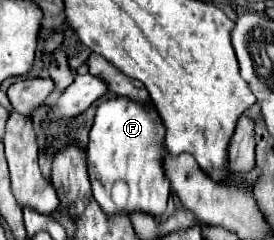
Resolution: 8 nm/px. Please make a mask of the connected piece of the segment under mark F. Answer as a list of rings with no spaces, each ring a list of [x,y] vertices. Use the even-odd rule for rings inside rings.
[[[117,96],[117,98],[111,98],[111,100],[101,102],[97,107],[95,122],[93,122],[93,128],[91,128],[91,132],[89,132],[87,164],[89,164],[89,178],[91,178],[91,186],[93,186],[93,196],[95,196],[95,200],[99,202],[99,206],[105,210],[105,214],[117,214],[117,212],[131,214],[131,212],[139,210],[139,212],[145,212],[145,214],[151,214],[151,216],[161,216],[161,214],[167,210],[167,200],[169,200],[169,192],[171,192],[171,188],[169,188],[169,180],[167,180],[167,176],[165,176],[165,172],[163,172],[163,166],[161,166],[161,156],[163,156],[163,154],[161,154],[161,144],[163,144],[163,136],[165,136],[165,128],[163,128],[163,124],[161,124],[159,116],[157,116],[155,112],[145,110],[143,106],[137,106],[137,102],[133,102],[133,100],[129,100],[129,98],[121,98],[121,96]],[[121,183],[127,185],[128,196],[126,200],[119,200],[125,202],[115,203],[113,202],[113,198],[111,198],[111,188],[113,188],[114,185],[120,185]]]

